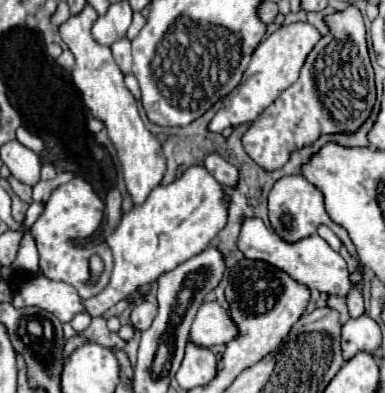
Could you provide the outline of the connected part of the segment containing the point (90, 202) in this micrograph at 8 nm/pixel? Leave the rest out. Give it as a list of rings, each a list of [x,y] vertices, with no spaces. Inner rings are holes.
[[[77,176],[71,182],[57,186],[49,200],[45,202],[43,214],[37,218],[37,222],[31,226],[31,236],[37,244],[39,250],[39,268],[45,274],[45,278],[55,280],[55,282],[67,282],[77,288],[81,298],[91,298],[93,294],[99,294],[107,284],[109,284],[109,274],[113,272],[113,254],[107,246],[107,242],[95,244],[95,246],[85,246],[89,244],[95,234],[101,230],[101,222],[105,216],[105,204],[103,200],[95,194],[93,186]],[[93,254],[99,254],[105,262],[105,270],[95,286],[87,284],[89,278],[89,258]]]

